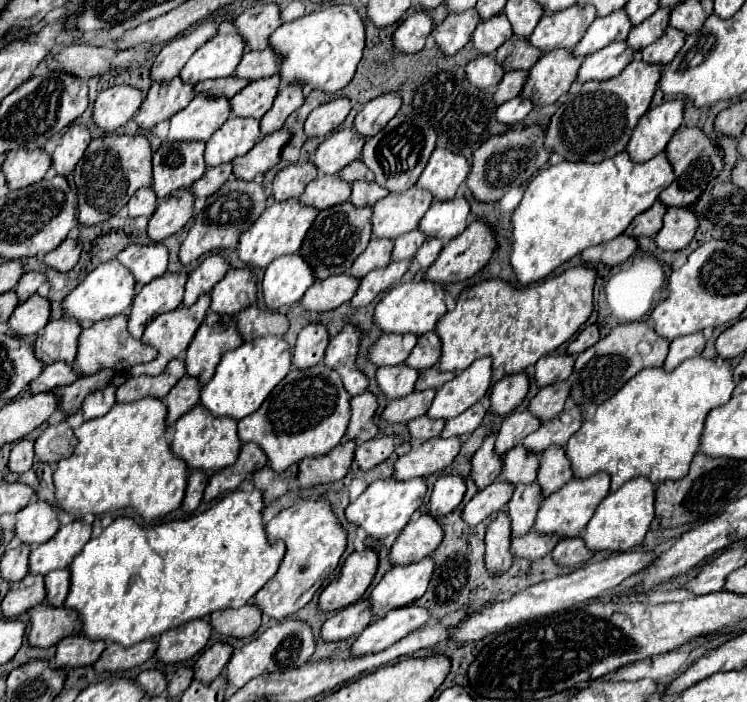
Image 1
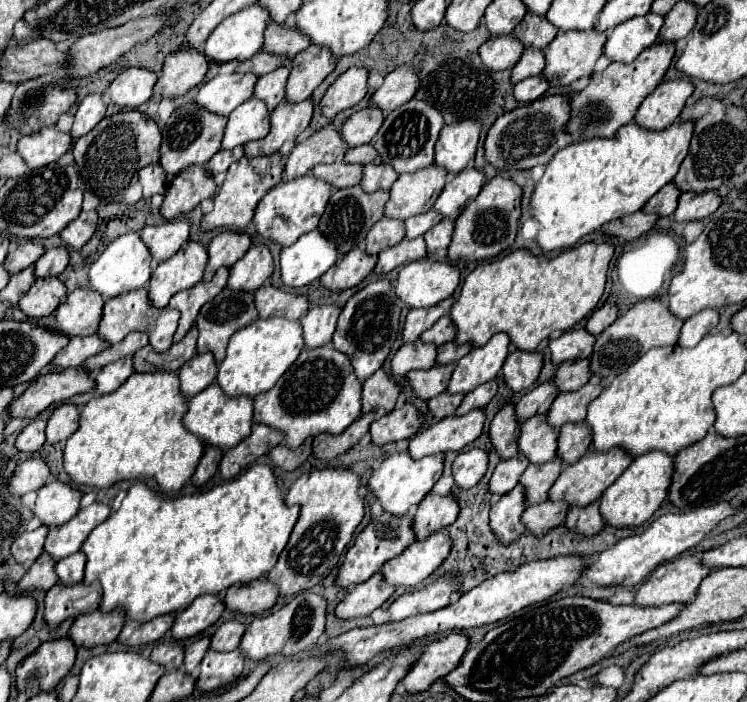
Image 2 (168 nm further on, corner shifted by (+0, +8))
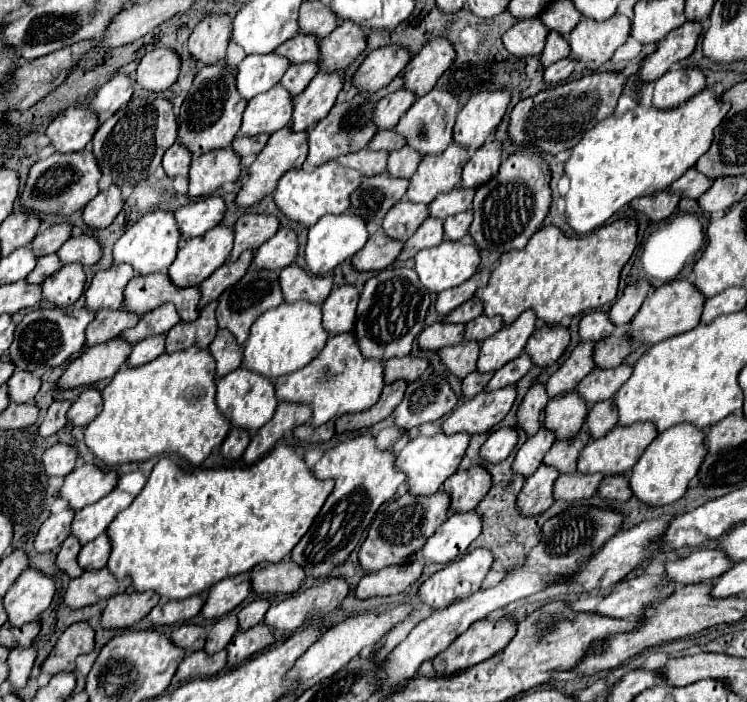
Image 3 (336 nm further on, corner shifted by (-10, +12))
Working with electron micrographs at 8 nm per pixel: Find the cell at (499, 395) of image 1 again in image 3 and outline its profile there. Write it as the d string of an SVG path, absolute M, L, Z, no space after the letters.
M536 324L536 330L528 338L524 352L530 356L532 364L538 368L552 366L564 352L570 342L570 334L566 328Z

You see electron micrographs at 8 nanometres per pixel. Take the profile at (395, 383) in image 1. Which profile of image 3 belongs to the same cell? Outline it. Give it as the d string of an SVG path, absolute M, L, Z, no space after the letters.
M436 322L432 326L428 326L426 330L422 330L422 334L418 336L418 346L420 350L440 350L446 346L454 346L462 342L462 334L464 334L464 326L462 324L442 324Z

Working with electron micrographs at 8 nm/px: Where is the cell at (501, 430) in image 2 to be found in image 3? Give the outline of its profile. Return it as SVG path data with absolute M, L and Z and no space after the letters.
M534 384L524 400L520 402L518 406L518 412L516 412L516 420L518 420L518 428L522 428L526 432L526 436L534 436L542 422L544 422L544 408L548 404L548 394L546 394L546 388L544 384Z

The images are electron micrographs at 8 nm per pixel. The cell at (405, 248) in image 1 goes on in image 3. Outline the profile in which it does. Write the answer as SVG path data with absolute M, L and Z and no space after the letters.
M454 188L454 192L448 194L440 194L438 200L434 200L428 208L430 208L430 216L432 218L448 218L460 212L466 212L472 206L472 196L468 192L464 192L462 188Z

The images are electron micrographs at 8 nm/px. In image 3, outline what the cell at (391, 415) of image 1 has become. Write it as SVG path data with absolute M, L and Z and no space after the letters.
M462 342L458 346L438 350L438 356L450 374L454 374L456 378L466 378L470 372L476 370L478 350L480 342Z

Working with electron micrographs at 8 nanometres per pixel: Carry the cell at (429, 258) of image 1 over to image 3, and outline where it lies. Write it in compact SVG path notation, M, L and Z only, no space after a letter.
M472 210L450 216L444 220L444 236L450 240L462 240L468 234L470 224L472 224Z

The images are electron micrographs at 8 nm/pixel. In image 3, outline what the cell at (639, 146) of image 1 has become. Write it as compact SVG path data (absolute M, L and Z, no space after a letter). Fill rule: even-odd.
M698 68L670 70L654 82L654 108L678 108L706 88L706 78ZM692 82L692 84L690 84Z

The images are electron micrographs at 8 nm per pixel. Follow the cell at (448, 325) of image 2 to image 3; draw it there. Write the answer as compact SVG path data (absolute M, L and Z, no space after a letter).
M468 300L466 304L462 304L460 308L456 308L454 312L450 312L448 316L444 316L444 324L468 324L470 320L478 318L482 314L482 304L480 302L472 302Z

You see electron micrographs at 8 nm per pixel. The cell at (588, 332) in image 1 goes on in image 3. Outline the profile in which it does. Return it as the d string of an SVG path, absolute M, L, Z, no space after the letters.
M640 280L636 284L628 284L622 298L618 302L614 302L614 306L610 308L608 316L616 326L628 324L632 320L632 316L640 310L646 294L650 290L650 284L646 280Z

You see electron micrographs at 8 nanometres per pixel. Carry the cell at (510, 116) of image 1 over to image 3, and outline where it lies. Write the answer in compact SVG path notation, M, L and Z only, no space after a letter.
M564 58L558 64L552 64L544 70L544 80L546 80L546 84L560 84L572 74L574 68L576 68L576 60Z

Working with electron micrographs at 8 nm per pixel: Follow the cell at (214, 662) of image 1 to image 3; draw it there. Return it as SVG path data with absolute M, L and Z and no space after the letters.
M254 600L250 604L246 604L240 612L238 612L238 632L246 632L254 626L258 626L266 614L266 610L270 608L268 600Z

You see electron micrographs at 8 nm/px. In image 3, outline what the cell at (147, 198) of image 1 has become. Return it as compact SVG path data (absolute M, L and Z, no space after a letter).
M178 142L166 150L164 158L162 158L162 168L166 172L168 178L176 178L176 176L186 176L188 174L188 166L190 166L190 152L186 148L182 148Z

